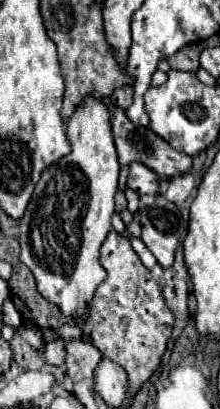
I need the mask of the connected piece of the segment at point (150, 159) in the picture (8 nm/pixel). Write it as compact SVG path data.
M116 107L114 115L112 115L112 133L114 133L114 143L118 149L118 161L120 165L128 165L128 163L142 163L148 169L152 169L160 179L176 179L184 173L188 173L192 169L192 157L186 155L184 151L176 151L170 143L166 143L164 139L160 139L150 127L136 127L128 117L126 111Z

